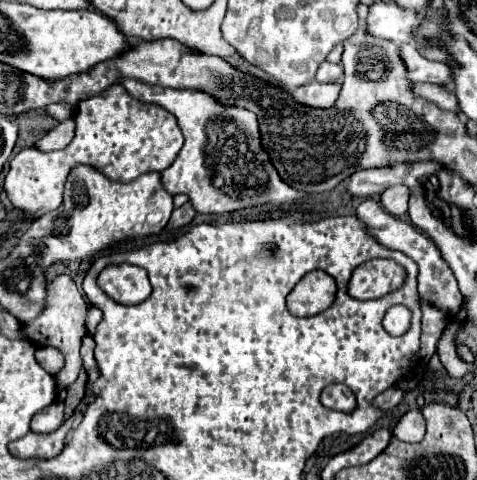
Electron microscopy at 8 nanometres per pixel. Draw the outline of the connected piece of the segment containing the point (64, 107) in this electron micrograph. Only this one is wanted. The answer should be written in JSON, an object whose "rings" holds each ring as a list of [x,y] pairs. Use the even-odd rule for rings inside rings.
{"rings":[[[51,104],[51,106],[47,106],[47,112],[51,116],[55,116],[59,122],[63,122],[65,118],[73,116],[73,106],[69,106],[69,104]]]}

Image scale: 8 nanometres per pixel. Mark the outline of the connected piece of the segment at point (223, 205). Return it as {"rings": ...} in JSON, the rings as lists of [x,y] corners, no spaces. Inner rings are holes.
{"rings":[[[121,78],[119,82],[133,98],[157,104],[177,118],[185,144],[177,160],[161,172],[161,186],[171,196],[187,194],[195,212],[225,214],[261,204],[287,206],[305,198],[305,194],[297,194],[279,178],[269,154],[261,146],[259,122],[251,110],[241,106],[225,106],[215,96],[201,90],[173,90],[135,78]],[[209,120],[213,120],[213,150],[205,150],[209,144],[205,128]]]}

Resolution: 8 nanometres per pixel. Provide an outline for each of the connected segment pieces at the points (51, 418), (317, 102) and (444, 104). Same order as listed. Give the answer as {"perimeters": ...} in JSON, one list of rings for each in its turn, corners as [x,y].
{"perimeters":[[[[57,400],[57,402],[51,404],[49,408],[37,412],[37,414],[33,416],[33,420],[31,420],[31,430],[37,432],[37,434],[55,432],[55,430],[63,424],[63,420],[65,420],[63,414],[65,414],[65,412],[63,412],[63,402]]],[[[309,82],[309,84],[299,86],[293,92],[293,98],[301,104],[309,104],[309,106],[315,106],[315,108],[329,108],[329,106],[335,104],[335,100],[339,96],[339,90],[341,90],[339,82],[335,82],[335,84]]],[[[412,82],[413,92],[436,104],[443,110],[460,112],[457,98],[446,88],[425,82]]]]}

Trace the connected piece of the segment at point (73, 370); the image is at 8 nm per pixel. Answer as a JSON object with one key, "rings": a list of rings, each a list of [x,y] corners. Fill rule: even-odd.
{"rings":[[[57,276],[47,286],[47,308],[45,308],[45,312],[39,316],[39,320],[25,324],[27,338],[35,346],[55,346],[55,348],[59,348],[63,352],[65,368],[57,374],[59,388],[71,386],[77,380],[77,376],[79,376],[79,372],[83,368],[79,350],[81,350],[83,338],[87,336],[85,324],[87,324],[87,300],[83,298],[83,294],[77,290],[75,282],[69,276]]]}

